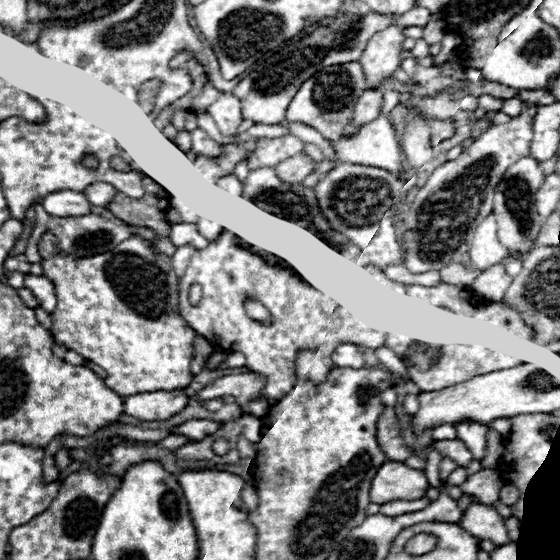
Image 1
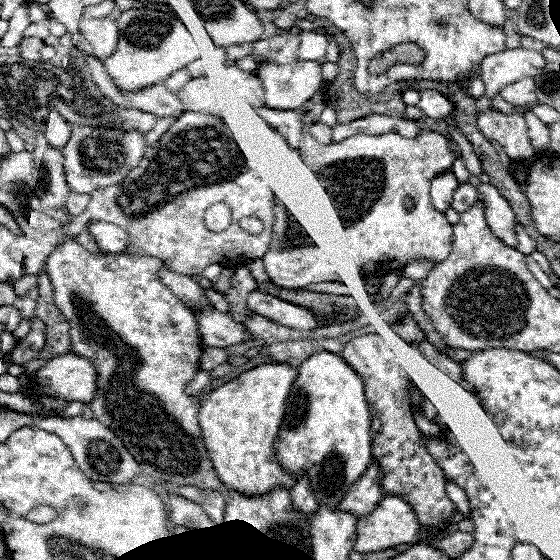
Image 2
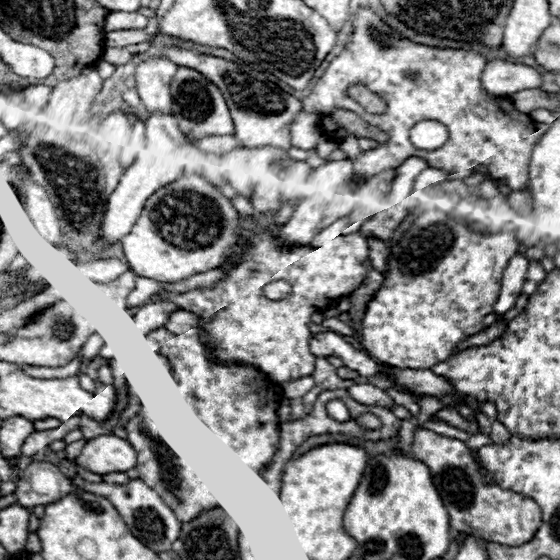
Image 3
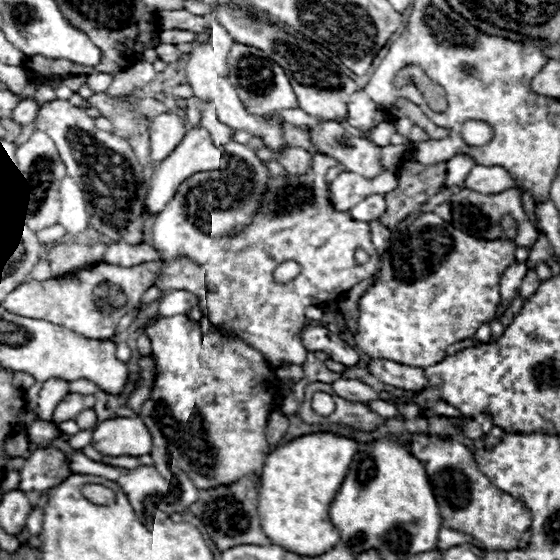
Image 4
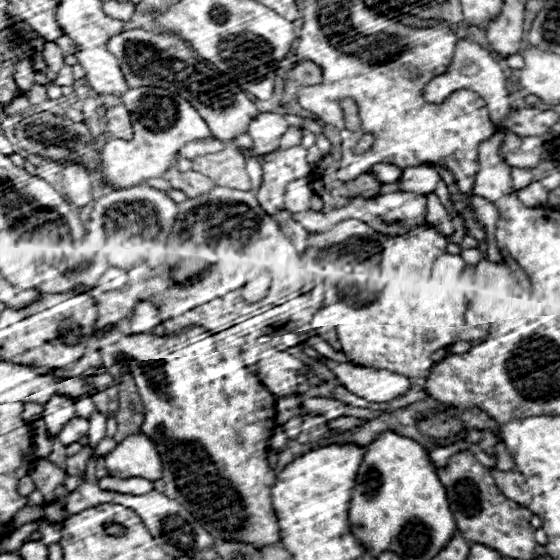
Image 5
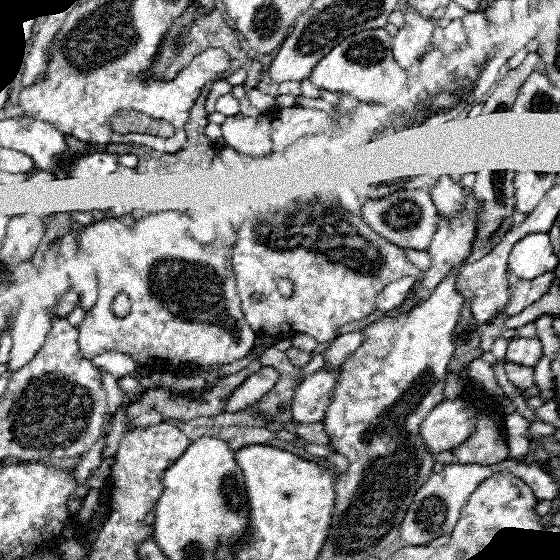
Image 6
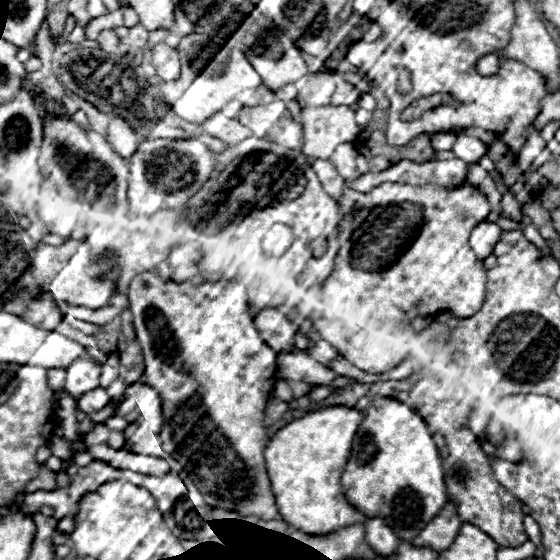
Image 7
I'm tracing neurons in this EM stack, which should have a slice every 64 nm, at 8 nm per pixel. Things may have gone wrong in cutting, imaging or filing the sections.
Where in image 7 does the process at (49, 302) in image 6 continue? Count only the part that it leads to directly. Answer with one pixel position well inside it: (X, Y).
(531, 233)

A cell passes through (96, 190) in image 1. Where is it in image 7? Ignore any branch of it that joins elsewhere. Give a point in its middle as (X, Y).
(443, 142)

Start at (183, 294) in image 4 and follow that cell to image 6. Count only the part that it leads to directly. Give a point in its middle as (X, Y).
(391, 297)

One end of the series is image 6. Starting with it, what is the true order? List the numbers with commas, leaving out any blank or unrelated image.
6, 2, 7, 5, 1, 4, 3

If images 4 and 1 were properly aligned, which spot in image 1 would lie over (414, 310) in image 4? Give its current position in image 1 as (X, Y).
(138, 340)

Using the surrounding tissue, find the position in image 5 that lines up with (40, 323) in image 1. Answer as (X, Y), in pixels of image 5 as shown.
(472, 308)

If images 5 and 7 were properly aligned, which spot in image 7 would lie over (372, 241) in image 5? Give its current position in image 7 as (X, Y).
(413, 208)

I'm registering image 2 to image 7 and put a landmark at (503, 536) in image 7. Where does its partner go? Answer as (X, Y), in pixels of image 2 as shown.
(425, 506)

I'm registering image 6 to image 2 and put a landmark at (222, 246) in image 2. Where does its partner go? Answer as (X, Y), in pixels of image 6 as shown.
(288, 318)

